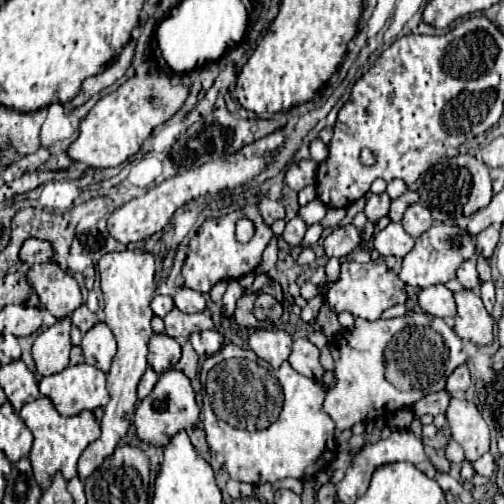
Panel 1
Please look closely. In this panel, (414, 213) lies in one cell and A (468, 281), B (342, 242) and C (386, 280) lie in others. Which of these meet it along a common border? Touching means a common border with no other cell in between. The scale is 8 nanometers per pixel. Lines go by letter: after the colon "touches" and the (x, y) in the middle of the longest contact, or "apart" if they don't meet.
A: apart
B: apart
C: apart

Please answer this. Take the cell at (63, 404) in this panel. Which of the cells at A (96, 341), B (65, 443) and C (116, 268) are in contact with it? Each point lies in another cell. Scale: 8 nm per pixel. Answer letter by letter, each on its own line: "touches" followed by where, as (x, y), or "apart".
A: touches (96, 366)
B: touches (61, 413)
C: touches (107, 390)

